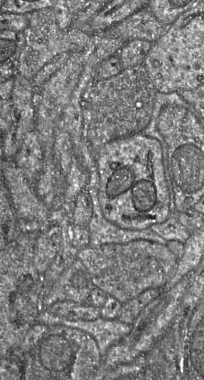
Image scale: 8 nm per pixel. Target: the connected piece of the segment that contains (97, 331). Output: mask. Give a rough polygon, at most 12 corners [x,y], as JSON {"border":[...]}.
{"border":[[116,319],[63,320],[91,335],[102,357],[132,326]]}

